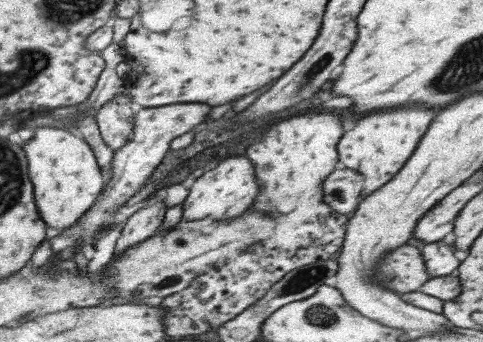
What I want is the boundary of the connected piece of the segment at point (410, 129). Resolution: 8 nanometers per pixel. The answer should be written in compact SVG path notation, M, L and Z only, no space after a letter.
M403 106L403 108L381 110L363 116L337 142L341 168L351 168L353 172L361 172L361 176L365 176L365 188L369 188L369 192L375 192L373 188L381 188L381 184L391 180L393 174L413 154L419 138L425 134L431 120L433 120L433 112L423 110L419 106Z

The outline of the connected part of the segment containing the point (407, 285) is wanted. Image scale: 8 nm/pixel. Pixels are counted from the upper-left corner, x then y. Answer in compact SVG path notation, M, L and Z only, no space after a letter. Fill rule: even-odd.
M403 244L385 252L385 256L381 256L373 266L371 280L383 290L391 290L399 296L417 292L429 280L425 274L425 260L421 256L421 250Z

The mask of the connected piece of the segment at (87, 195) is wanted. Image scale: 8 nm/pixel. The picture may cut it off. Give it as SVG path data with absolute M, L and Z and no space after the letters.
M37 128L33 138L23 146L23 152L27 162L27 174L33 184L33 200L35 200L37 212L49 228L67 228L75 224L77 218L95 204L95 200L105 188L105 176L103 176L103 170L97 166L95 154L87 146L87 142L83 142L73 132L55 130L55 128Z

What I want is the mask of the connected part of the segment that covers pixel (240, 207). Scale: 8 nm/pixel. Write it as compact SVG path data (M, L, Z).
M225 158L213 170L205 172L203 176L199 176L193 182L187 198L181 204L183 220L201 220L201 218L231 220L231 218L237 218L249 208L255 194L257 194L257 184L253 178L251 162L247 158Z

